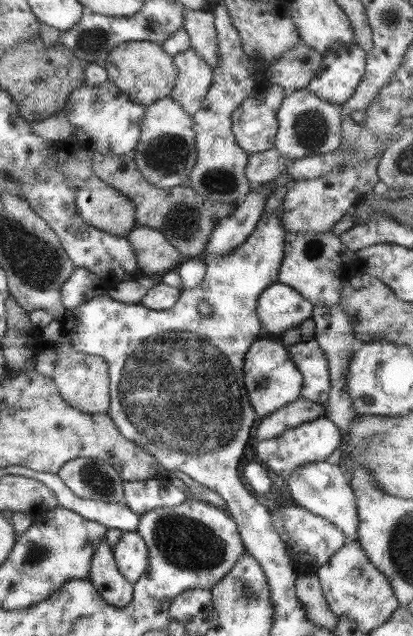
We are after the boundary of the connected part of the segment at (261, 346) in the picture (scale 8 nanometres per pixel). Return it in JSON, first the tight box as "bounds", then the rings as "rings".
{"bounds":[244,339,304,418],"rings":[[[259,339],[251,344],[245,354],[244,384],[249,403],[257,418],[267,417],[279,408],[293,403],[301,395],[304,379],[299,368],[291,361],[288,350],[279,343]]]}

